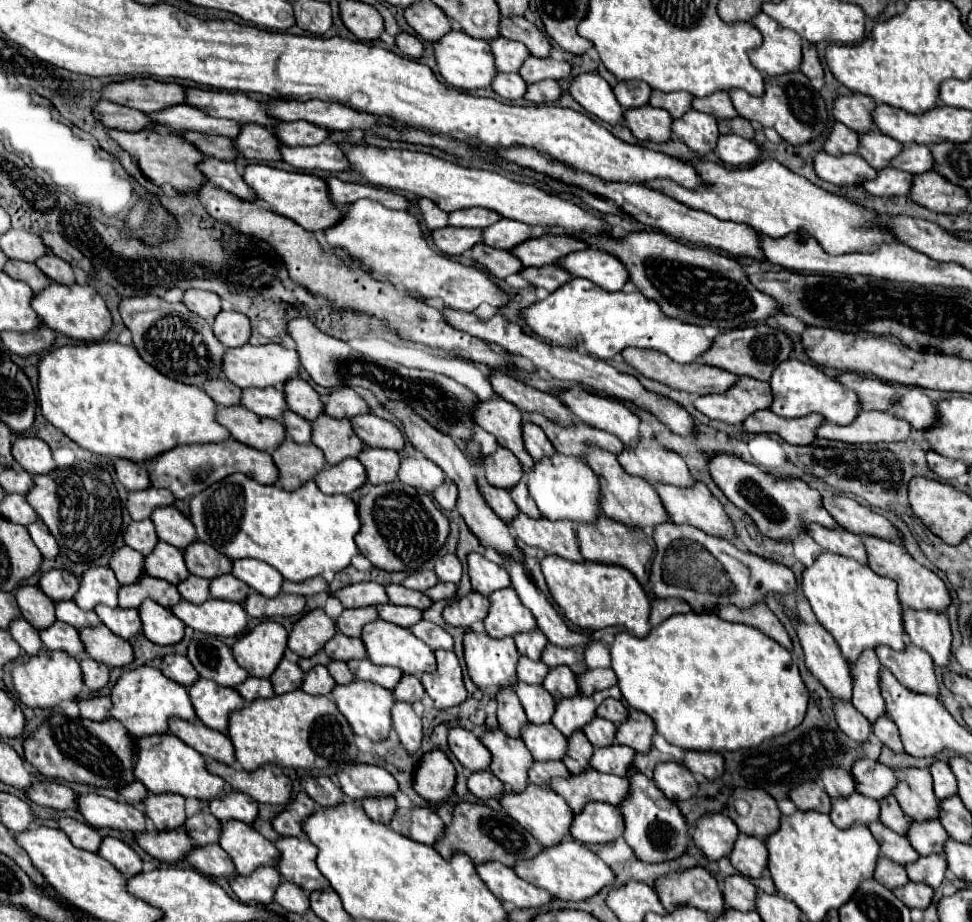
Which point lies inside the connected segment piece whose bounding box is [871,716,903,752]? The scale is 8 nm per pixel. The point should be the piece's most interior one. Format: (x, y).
(883, 728)

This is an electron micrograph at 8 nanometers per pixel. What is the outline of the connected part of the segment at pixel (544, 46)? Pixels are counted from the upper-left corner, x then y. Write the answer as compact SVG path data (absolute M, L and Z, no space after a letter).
M503 16L499 22L499 34L503 38L525 44L529 48L531 56L545 58L551 52L551 46L547 42L547 38L541 34L541 30L535 24L531 24L529 20L525 20L523 16L511 16L511 18Z

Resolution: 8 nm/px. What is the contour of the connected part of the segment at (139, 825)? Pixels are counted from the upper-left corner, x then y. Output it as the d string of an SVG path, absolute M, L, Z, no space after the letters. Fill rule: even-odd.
M79 794L77 810L95 828L115 828L127 832L145 832L145 816L135 806L111 800L101 794Z

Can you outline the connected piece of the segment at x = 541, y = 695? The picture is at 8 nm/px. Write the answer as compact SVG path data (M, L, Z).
M517 682L515 694L519 696L529 722L545 724L551 720L551 716L555 712L555 700L543 686L539 686L539 684L529 686L525 682Z

